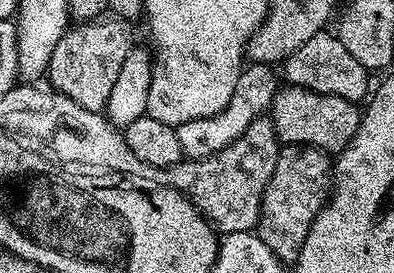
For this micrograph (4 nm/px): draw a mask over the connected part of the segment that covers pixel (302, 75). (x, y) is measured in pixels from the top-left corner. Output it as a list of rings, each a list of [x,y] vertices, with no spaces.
[[[321,33],[309,37],[304,45],[300,45],[284,60],[280,67],[281,70],[286,74],[285,82],[287,84],[303,87],[316,93],[362,101],[372,91],[371,72],[367,71],[364,65],[360,65],[360,61],[356,61],[356,57],[352,57],[352,53],[348,53],[348,49],[344,49],[344,45],[334,33],[330,33],[330,35]]]

